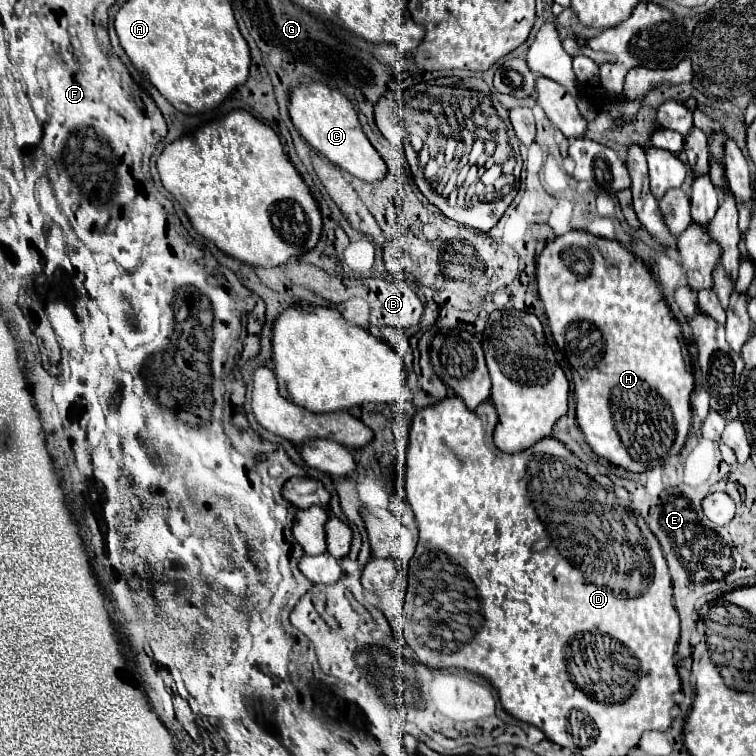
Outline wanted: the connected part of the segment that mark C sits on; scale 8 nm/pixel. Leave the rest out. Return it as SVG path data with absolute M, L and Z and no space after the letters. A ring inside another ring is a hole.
M309 83L305 87L293 89L289 101L289 115L301 137L343 171L363 181L379 181L385 177L387 167L381 155L375 151L367 135L363 133L361 123L357 119L357 111L353 109L351 101L337 89L327 87L323 83Z

